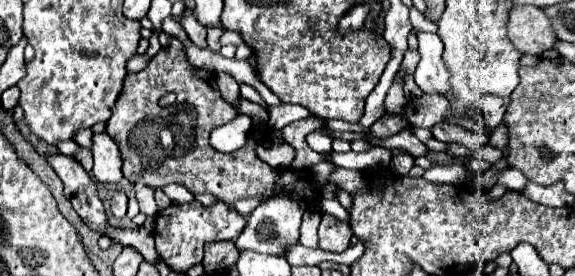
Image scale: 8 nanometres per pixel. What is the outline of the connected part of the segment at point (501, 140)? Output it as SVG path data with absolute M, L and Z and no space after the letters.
M497 128L497 130L489 136L489 144L505 152L505 146L507 146L507 128Z

